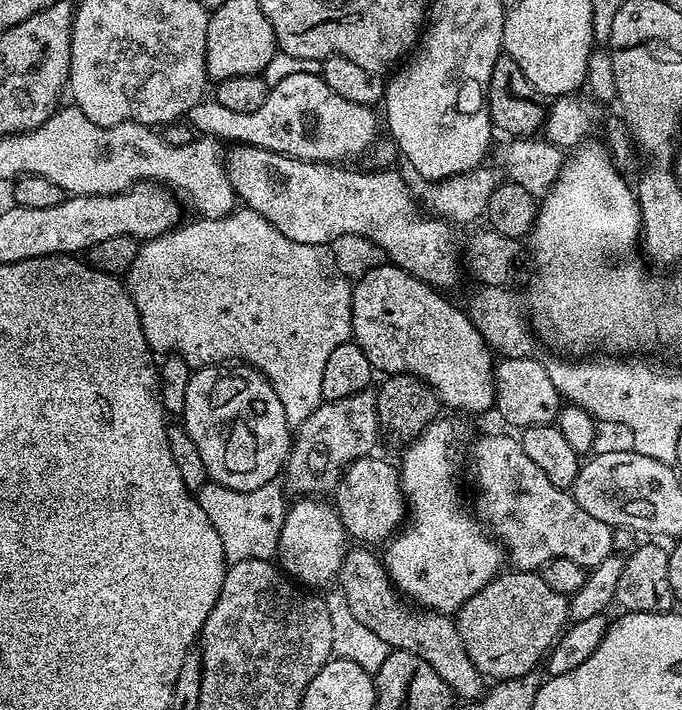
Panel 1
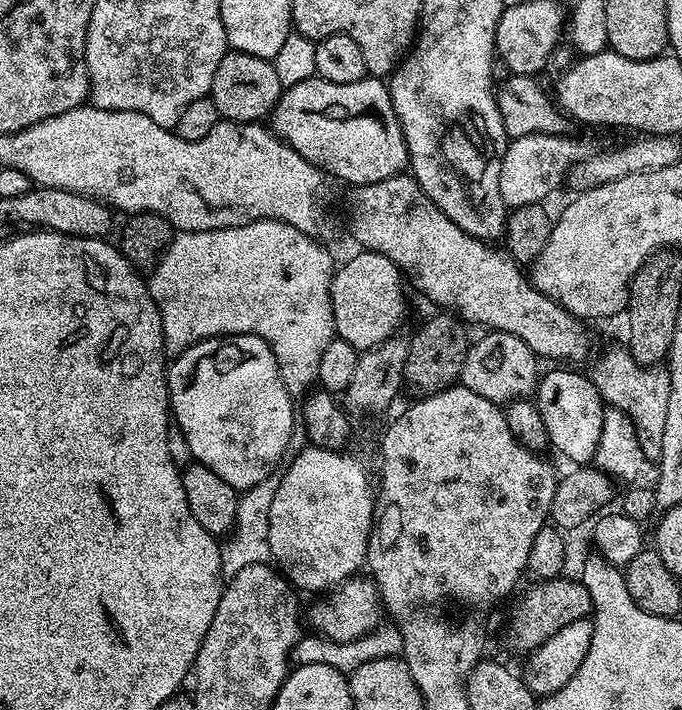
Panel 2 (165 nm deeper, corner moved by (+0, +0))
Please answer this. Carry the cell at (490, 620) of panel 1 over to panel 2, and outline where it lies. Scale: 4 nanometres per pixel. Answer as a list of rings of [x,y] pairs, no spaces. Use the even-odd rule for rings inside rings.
[[[579,579],[541,580],[533,583],[533,588],[528,588],[516,600],[512,613],[508,616],[508,636],[516,648],[521,648],[524,654],[531,653],[550,638],[550,634],[558,634],[562,626],[570,626],[570,622],[578,622],[591,617],[592,599],[586,586]]]

